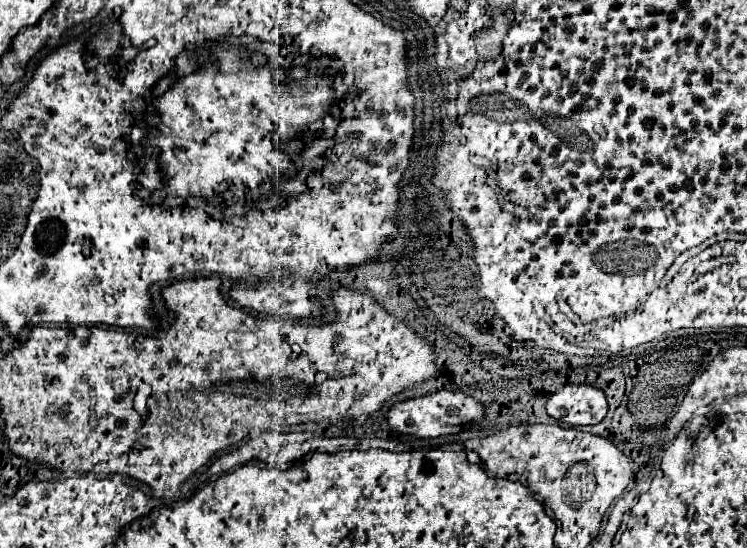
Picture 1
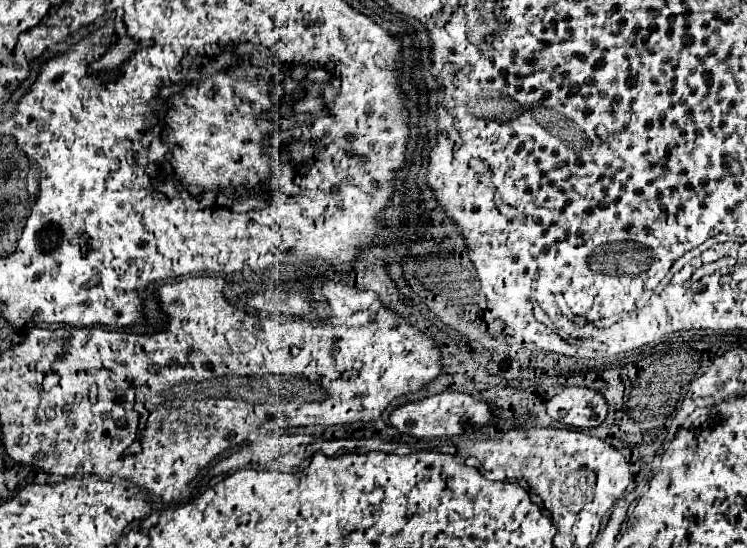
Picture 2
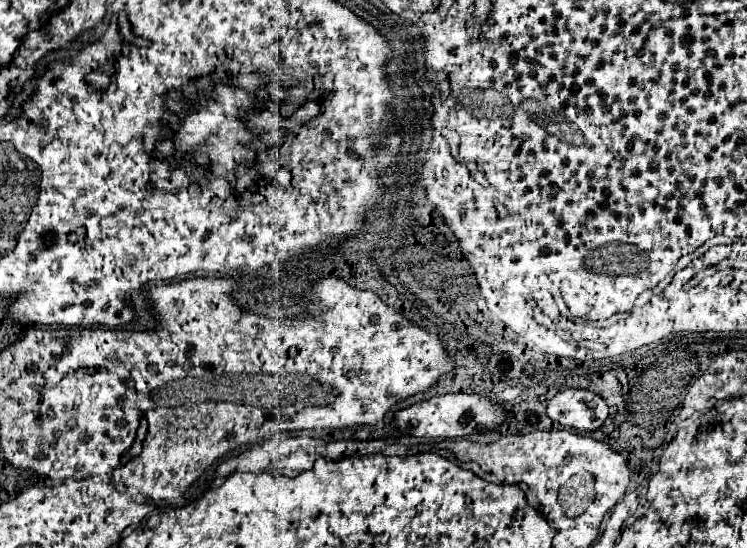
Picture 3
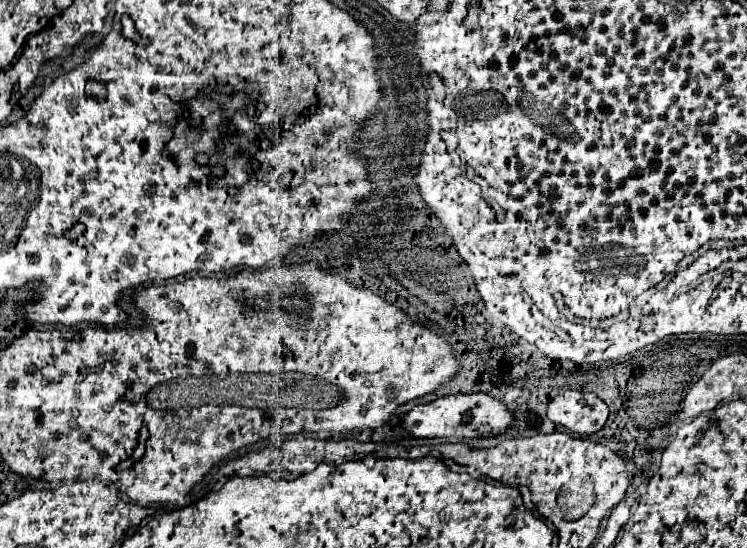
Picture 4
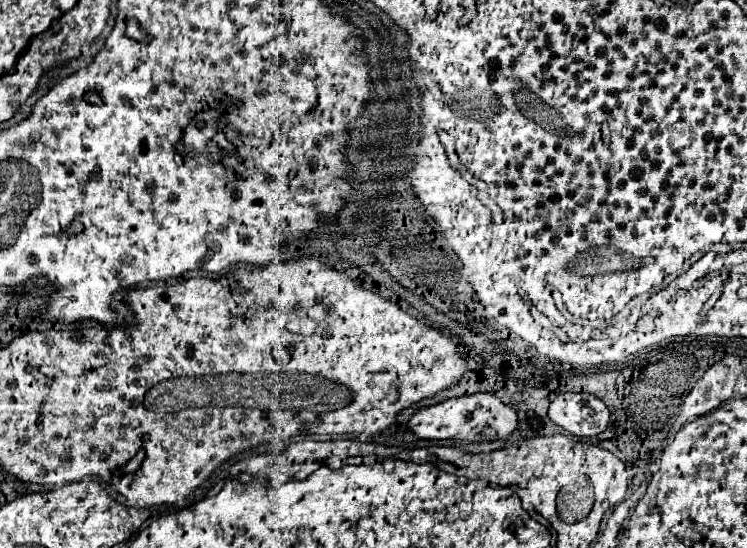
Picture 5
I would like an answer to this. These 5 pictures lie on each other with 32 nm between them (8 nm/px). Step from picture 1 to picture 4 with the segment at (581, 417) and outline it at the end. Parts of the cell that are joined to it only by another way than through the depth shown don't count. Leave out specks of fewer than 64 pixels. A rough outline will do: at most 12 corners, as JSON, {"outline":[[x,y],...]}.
{"outline":[[566,390],[548,418],[570,432],[594,434],[608,406],[592,392]]}

